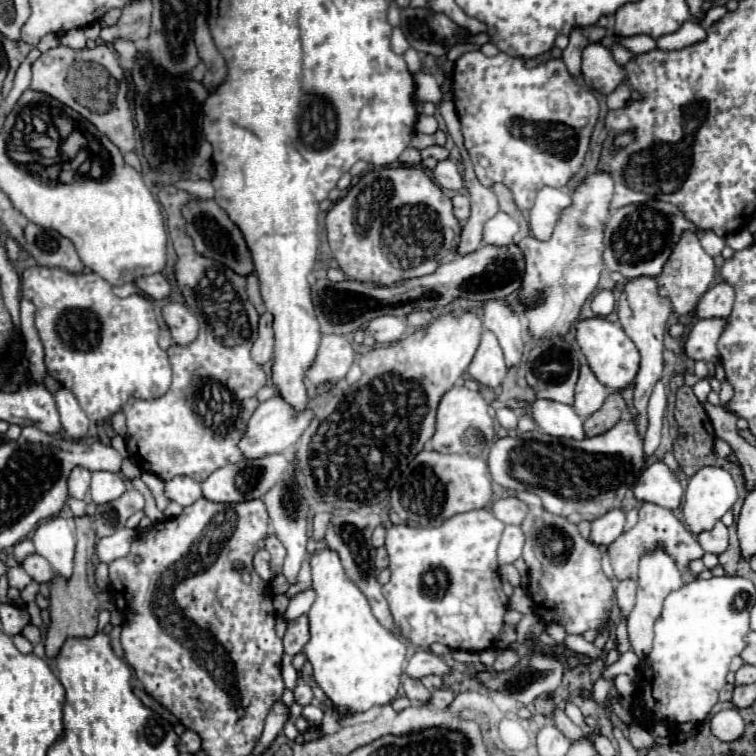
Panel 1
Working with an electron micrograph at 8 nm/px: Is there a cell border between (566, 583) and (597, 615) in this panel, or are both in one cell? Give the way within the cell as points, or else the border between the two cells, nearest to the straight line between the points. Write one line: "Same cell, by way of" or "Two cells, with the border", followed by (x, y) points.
Same cell, by way of (582, 602)

